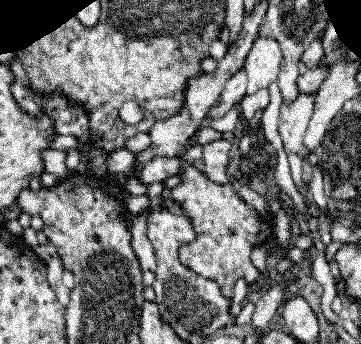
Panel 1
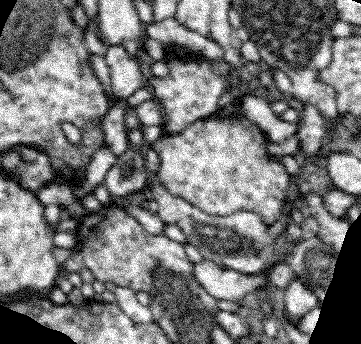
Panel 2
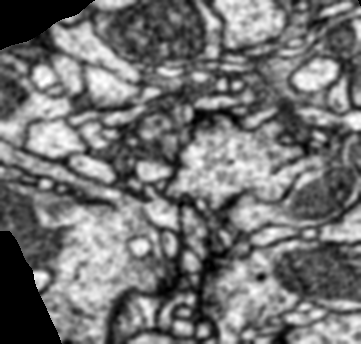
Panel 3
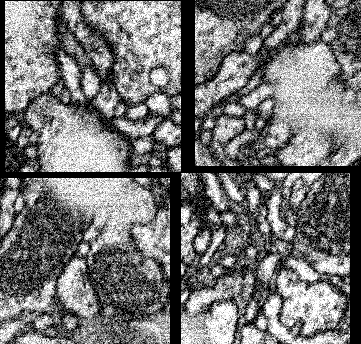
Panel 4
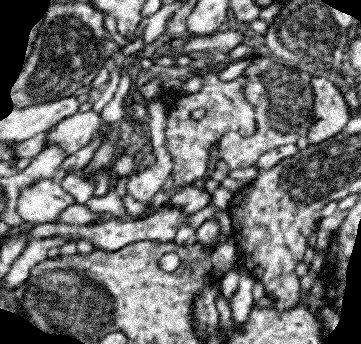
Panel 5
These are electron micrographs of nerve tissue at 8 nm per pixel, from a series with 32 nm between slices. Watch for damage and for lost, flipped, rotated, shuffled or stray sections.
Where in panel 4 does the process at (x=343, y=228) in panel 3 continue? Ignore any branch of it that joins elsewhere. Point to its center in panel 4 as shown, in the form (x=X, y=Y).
(x=76, y=292)

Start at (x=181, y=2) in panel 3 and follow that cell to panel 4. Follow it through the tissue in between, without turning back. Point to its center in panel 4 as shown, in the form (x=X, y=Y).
(x=337, y=224)

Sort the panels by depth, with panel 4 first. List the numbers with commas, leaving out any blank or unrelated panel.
4, 5, 1, 3, 2

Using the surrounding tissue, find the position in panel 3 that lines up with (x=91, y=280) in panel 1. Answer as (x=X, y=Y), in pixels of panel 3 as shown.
(x=302, y=287)

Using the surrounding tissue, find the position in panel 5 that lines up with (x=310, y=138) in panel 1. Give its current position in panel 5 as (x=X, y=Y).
(x=71, y=108)

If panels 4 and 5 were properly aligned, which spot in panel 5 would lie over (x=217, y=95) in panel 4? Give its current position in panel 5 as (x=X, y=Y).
(x=139, y=225)

